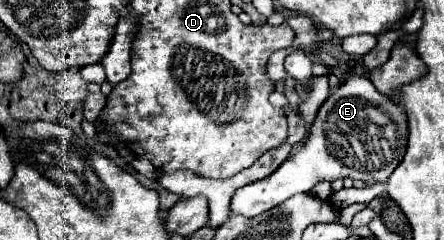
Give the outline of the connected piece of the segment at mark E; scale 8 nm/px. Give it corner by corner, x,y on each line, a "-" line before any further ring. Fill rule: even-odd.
351,75
347,77
319,107
317,117
311,127
311,135
307,139
307,145
303,145
293,157
289,157
275,173
271,173
267,179
255,181
251,185
245,185
237,189
233,201
231,201
231,211
237,215
245,217
255,217
259,213
265,213
285,199
293,197
295,193
309,193
317,183
321,181
335,181
335,179
361,179
367,185
387,181
399,161
403,161
403,153
407,149
407,113
401,109
395,101
389,97
381,95
375,85
367,77

